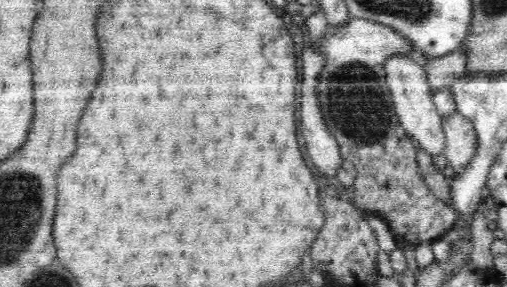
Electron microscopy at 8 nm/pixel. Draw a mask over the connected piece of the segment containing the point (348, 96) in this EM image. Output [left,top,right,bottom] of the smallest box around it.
[315,17,457,247]

